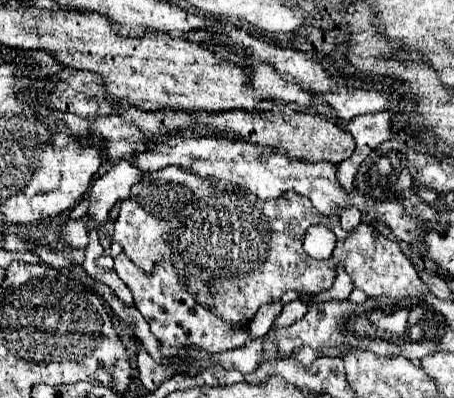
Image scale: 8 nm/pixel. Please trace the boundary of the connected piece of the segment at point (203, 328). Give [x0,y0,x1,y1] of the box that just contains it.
[116,253,248,351]

